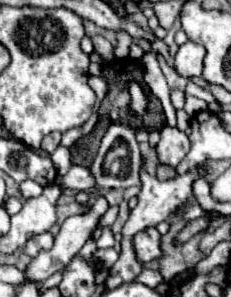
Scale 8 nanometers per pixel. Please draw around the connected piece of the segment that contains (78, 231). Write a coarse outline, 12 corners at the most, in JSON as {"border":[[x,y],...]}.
{"border":[[106,211],[68,217],[54,247],[32,259],[26,277],[46,281],[80,253]]}

